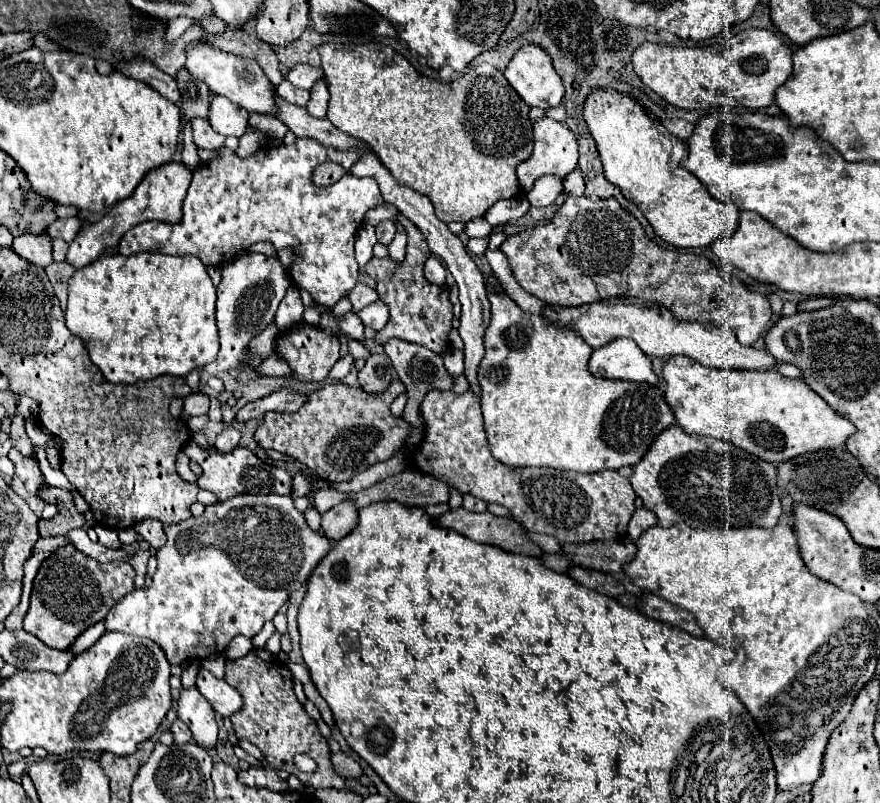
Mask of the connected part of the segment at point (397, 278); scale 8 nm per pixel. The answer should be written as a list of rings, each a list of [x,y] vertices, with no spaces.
[[[403,215],[397,217],[397,221],[405,227],[405,233],[409,237],[409,245],[407,245],[407,257],[403,263],[395,263],[391,257],[373,257],[367,263],[367,275],[371,279],[375,279],[377,283],[377,293],[379,299],[385,301],[391,309],[391,319],[385,325],[385,329],[381,329],[377,333],[377,341],[385,343],[391,337],[399,337],[417,345],[423,345],[439,355],[443,355],[449,347],[449,331],[451,331],[451,301],[449,301],[449,287],[443,285],[433,285],[425,279],[423,275],[423,263],[431,257],[431,251],[427,247],[427,241],[423,239],[423,233],[411,223],[407,221]]]

